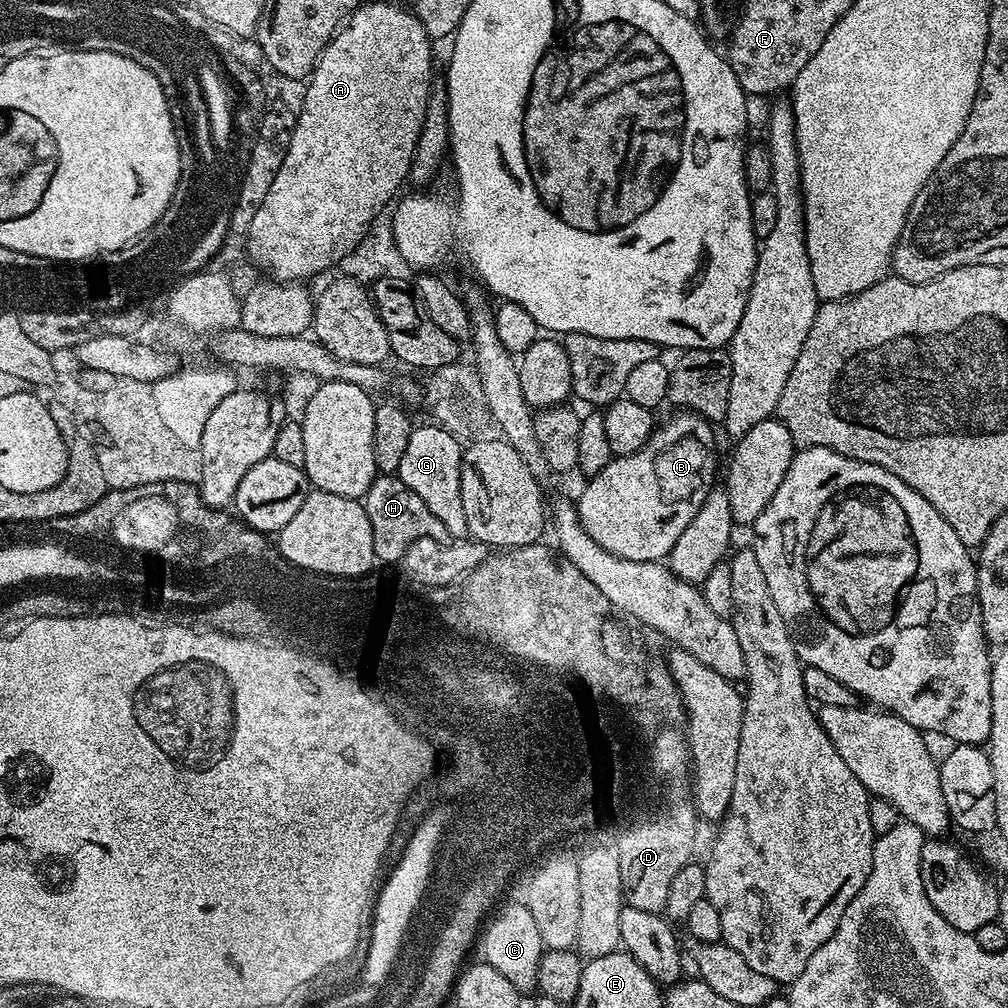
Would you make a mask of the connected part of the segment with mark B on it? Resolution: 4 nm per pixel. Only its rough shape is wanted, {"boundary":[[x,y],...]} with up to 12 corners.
{"boundary":[[680,410],[575,501],[602,550],[663,561],[714,491],[716,436]]}

